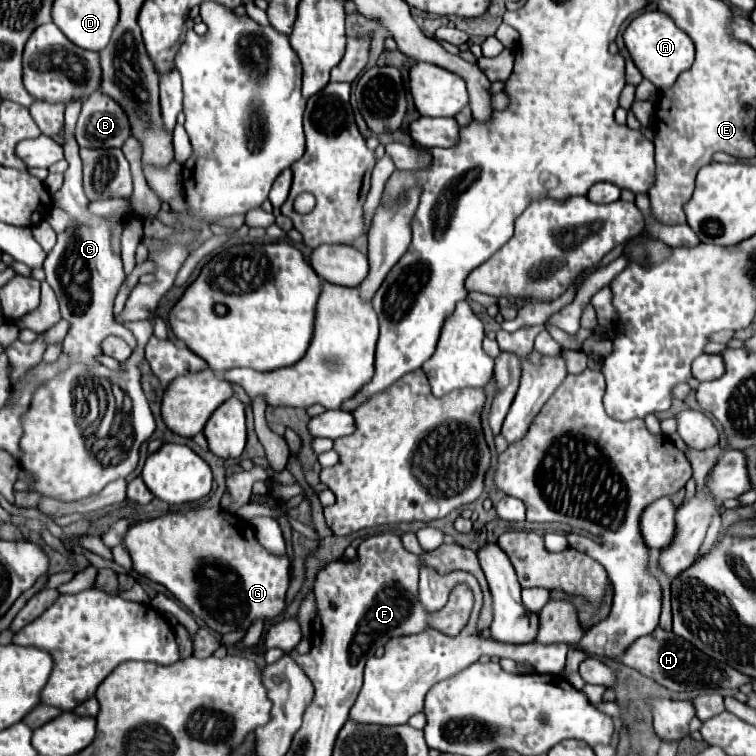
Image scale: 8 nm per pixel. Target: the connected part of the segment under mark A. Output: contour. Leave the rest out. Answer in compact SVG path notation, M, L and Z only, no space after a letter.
M642 12L624 30L624 42L632 62L658 90L670 88L676 78L694 62L694 42L664 12Z

